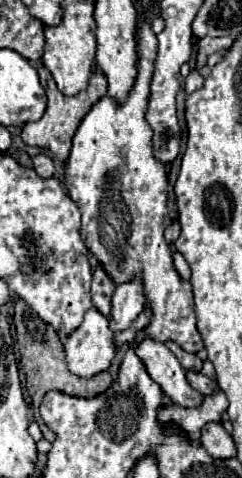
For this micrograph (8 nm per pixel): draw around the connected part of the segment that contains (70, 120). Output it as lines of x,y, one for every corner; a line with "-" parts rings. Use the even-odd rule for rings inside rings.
39,66
39,78
41,78
41,86
45,88
45,94
47,94
47,110
45,110
45,114
43,114
41,120
27,122
21,128
21,140
25,144
29,144
29,146
49,148
61,162
67,162
69,152
71,152
71,140
73,140
73,136
75,136
81,120
91,110
91,106
107,94
107,82
105,82
105,76
103,74
93,74
89,78
87,90
83,90
83,92
75,94
75,96
65,96
65,94
61,94
57,90
57,86
53,82
53,76
45,70
45,66

